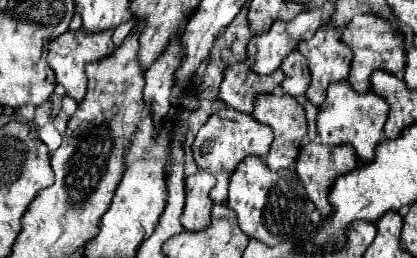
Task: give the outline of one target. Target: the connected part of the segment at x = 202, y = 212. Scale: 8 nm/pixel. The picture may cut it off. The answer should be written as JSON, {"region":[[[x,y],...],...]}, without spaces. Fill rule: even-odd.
{"region":[[[198,171],[186,177],[186,205],[182,213],[182,225],[188,231],[202,231],[210,225],[210,211],[212,199],[208,197],[210,189],[214,187],[214,175],[208,171]]]}

